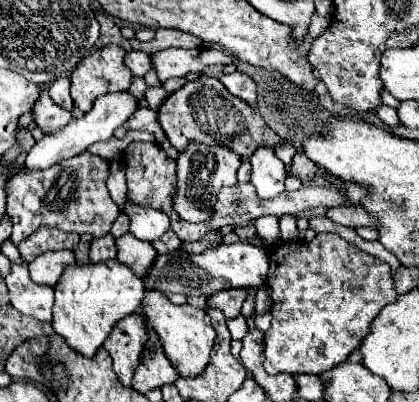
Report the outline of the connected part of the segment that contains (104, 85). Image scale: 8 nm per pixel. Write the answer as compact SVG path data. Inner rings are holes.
M105 45L101 49L93 49L81 63L79 67L75 67L73 75L71 75L71 97L73 97L73 103L75 107L81 111L81 113L87 113L91 111L93 107L93 101L99 97L99 95L107 95L107 93L115 93L115 91L127 91L129 85L131 85L131 77L133 73L125 67L123 63L123 55L127 51L119 45Z

